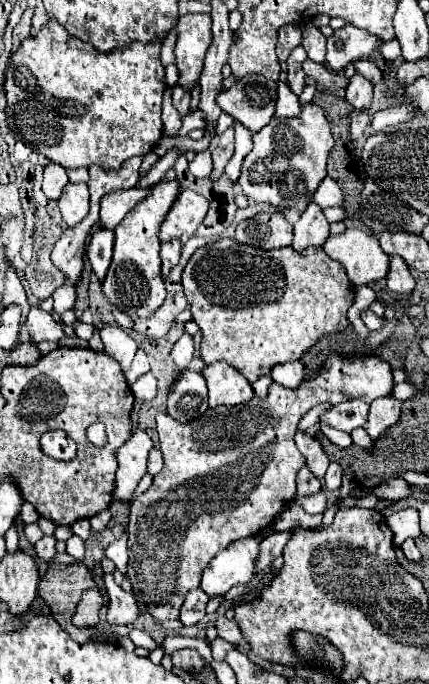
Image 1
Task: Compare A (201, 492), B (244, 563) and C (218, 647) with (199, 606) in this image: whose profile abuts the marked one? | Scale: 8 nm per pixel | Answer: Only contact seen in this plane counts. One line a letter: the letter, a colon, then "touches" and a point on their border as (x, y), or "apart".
A: touches (183, 601)
B: touches (204, 592)
C: apart

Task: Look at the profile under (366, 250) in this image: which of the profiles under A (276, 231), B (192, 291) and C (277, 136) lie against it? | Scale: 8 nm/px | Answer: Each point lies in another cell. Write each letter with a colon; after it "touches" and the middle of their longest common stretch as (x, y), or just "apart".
A: apart
B: touches (339, 264)
C: apart

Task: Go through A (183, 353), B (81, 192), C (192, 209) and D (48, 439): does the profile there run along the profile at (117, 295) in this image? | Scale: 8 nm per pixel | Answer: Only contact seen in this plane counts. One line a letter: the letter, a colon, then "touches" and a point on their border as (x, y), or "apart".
A: apart
B: apart
C: touches (165, 216)
D: apart

